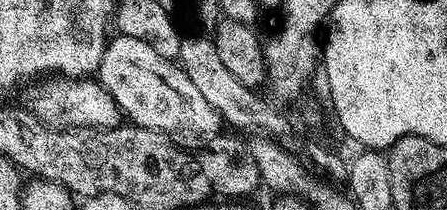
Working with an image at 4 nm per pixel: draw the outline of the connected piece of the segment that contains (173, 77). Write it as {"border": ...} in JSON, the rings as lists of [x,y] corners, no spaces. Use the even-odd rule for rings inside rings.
{"border":[[[120,35],[114,38],[105,46],[99,80],[132,124],[170,135],[177,135],[177,132],[213,135],[222,128],[223,122],[215,107],[203,99],[199,87],[191,83],[176,60],[161,57],[159,51],[143,43],[143,39]]]}

